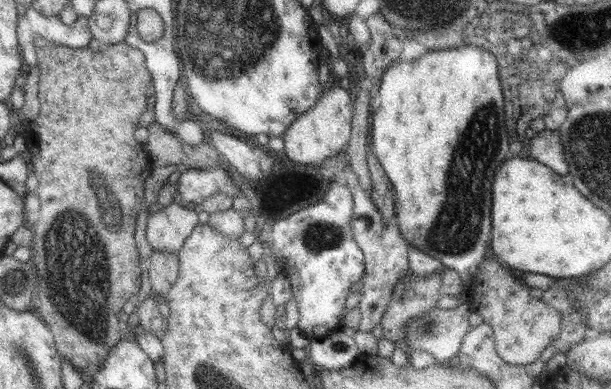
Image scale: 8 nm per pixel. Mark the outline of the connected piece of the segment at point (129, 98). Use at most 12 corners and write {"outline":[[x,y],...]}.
{"outline":[[34,35],[34,313],[94,369],[139,291],[143,54]]}

